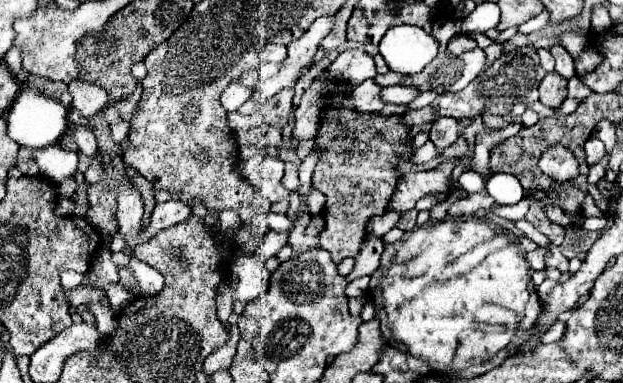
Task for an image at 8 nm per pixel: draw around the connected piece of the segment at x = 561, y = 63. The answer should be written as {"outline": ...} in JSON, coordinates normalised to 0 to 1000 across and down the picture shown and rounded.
{"outline":[[[886,120],[883,136],[886,136],[886,146],[892,151],[892,188],[896,188],[902,204],[909,204],[909,209],[921,204],[921,198],[925,198],[925,178],[921,178],[918,146],[915,146],[902,120]]]}

